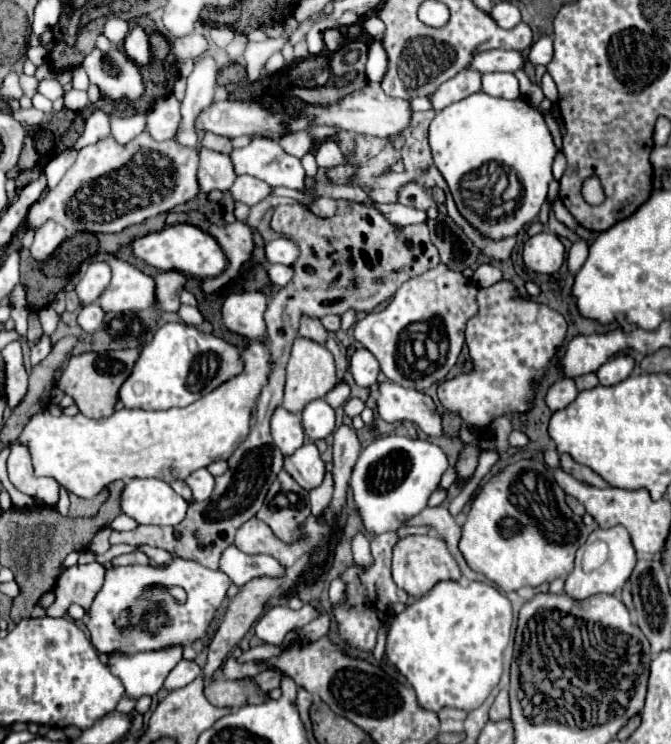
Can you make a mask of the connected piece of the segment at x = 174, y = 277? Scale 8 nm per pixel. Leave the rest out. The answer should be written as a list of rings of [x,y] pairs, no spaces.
[[[177,270],[157,274],[155,286],[157,286],[157,302],[159,302],[161,310],[179,312],[179,308],[181,308],[179,298],[181,298],[181,292],[185,288],[185,282],[187,282],[187,276],[177,272]]]

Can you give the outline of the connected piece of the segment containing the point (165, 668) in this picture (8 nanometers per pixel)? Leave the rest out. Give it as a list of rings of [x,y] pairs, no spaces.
[[[167,646],[133,656],[111,654],[109,670],[123,682],[125,692],[131,698],[141,698],[143,694],[155,696],[163,688],[167,674],[177,666],[181,658],[183,646]]]

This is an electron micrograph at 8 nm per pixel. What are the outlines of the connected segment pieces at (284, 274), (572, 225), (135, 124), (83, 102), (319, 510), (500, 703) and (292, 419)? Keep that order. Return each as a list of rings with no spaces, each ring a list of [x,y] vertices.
[[[273,264],[267,268],[267,272],[269,272],[269,278],[275,286],[287,286],[293,278],[293,268],[285,266],[285,264]]]
[[[557,200],[557,202],[553,204],[553,210],[555,210],[555,216],[557,216],[557,220],[559,220],[559,222],[563,222],[571,232],[575,232],[575,230],[577,230],[577,226],[579,226],[579,224],[577,224],[577,222],[575,222],[575,218],[571,216],[571,212],[563,206],[563,202],[559,202],[559,200]]]
[[[135,114],[129,118],[111,116],[111,136],[119,142],[123,140],[123,144],[127,144],[135,136],[139,136],[143,130],[145,130],[145,116],[143,114]]]
[[[71,90],[63,98],[65,98],[65,108],[69,108],[69,110],[83,110],[87,106],[87,94],[85,92]]]
[[[327,474],[325,482],[323,482],[319,488],[315,488],[315,490],[309,492],[311,508],[313,508],[313,514],[315,514],[317,518],[321,518],[321,516],[329,510],[329,506],[331,506],[331,496],[333,496],[333,480],[331,480],[331,474]]]
[[[501,690],[489,710],[489,720],[491,722],[499,722],[499,720],[507,720],[509,718],[509,696],[505,690]]]
[[[279,406],[271,418],[271,436],[283,456],[291,456],[303,446],[303,426],[297,414],[291,414]]]

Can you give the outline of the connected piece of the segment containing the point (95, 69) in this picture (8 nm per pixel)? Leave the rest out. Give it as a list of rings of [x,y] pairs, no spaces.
[[[95,48],[83,60],[81,68],[87,72],[89,82],[99,88],[101,98],[109,98],[113,102],[135,102],[145,92],[141,68],[117,48],[111,48],[109,52]]]

